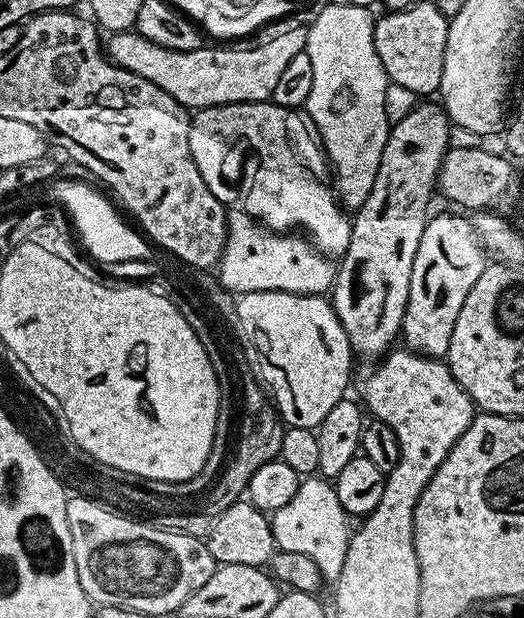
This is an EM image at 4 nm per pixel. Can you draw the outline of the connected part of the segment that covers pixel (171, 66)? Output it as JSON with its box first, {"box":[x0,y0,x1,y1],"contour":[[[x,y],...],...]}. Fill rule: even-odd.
{"box":[106,25,308,108],"contour":[[[303,25],[292,26],[257,46],[246,47],[245,50],[223,50],[223,45],[216,45],[218,46],[212,47],[212,44],[208,44],[204,49],[194,52],[178,52],[162,48],[162,44],[154,44],[146,40],[146,36],[131,29],[109,33],[106,38],[106,53],[115,66],[126,68],[126,72],[134,72],[138,76],[146,76],[150,84],[158,84],[162,92],[170,92],[174,100],[189,108],[266,102],[273,97],[282,74],[294,56],[306,50],[308,32]]]}

